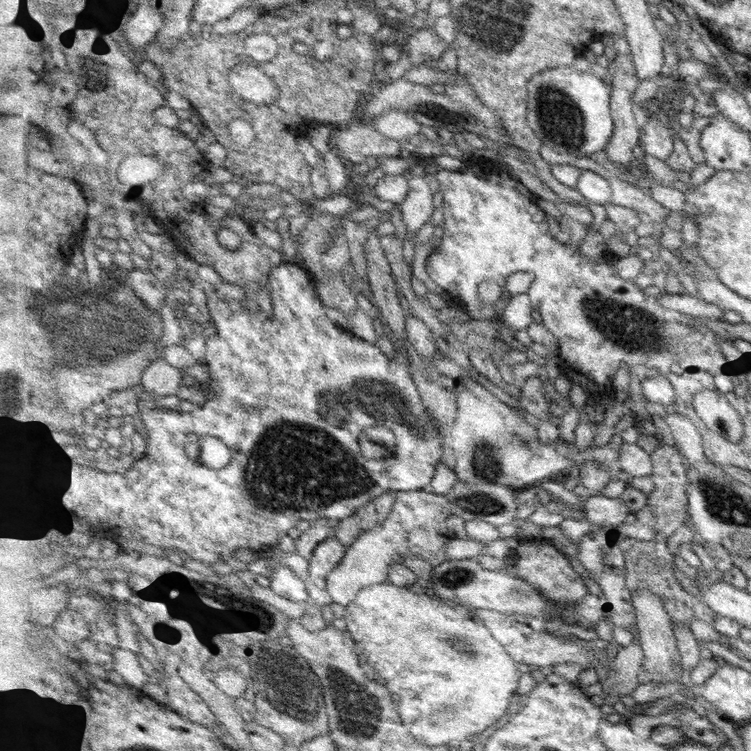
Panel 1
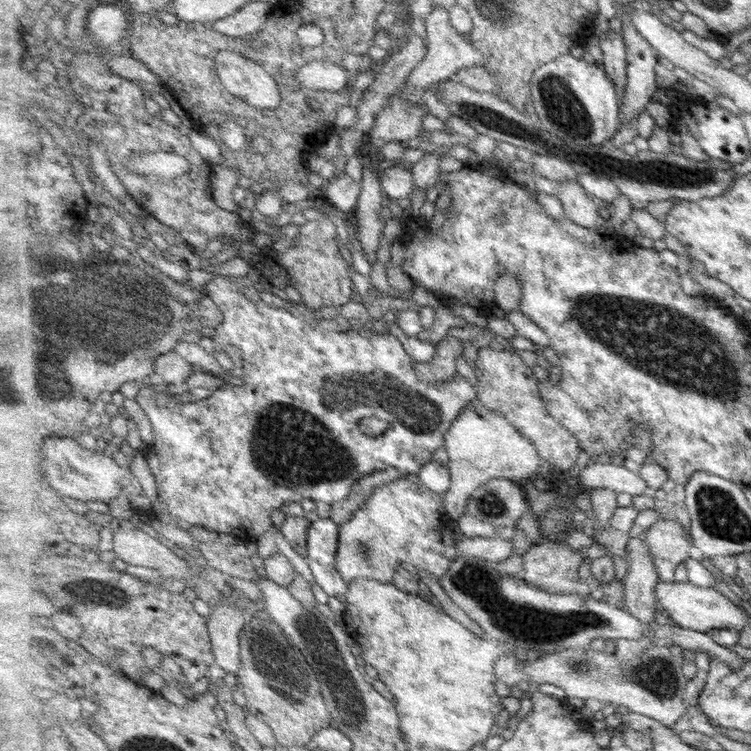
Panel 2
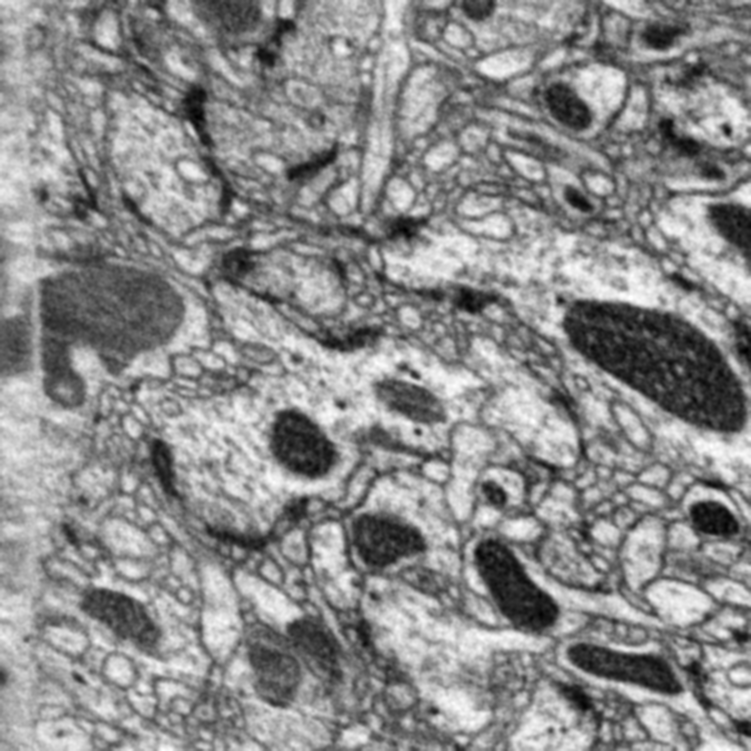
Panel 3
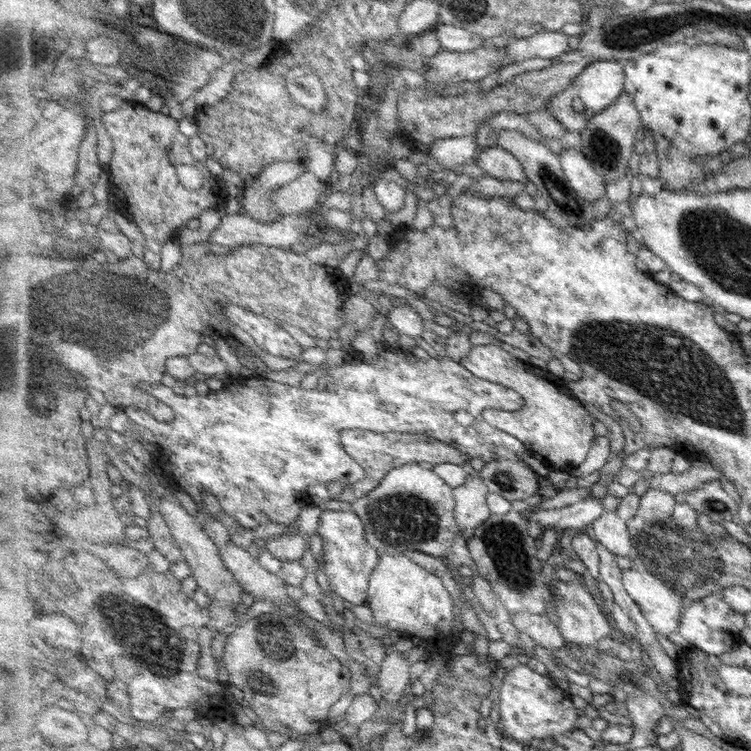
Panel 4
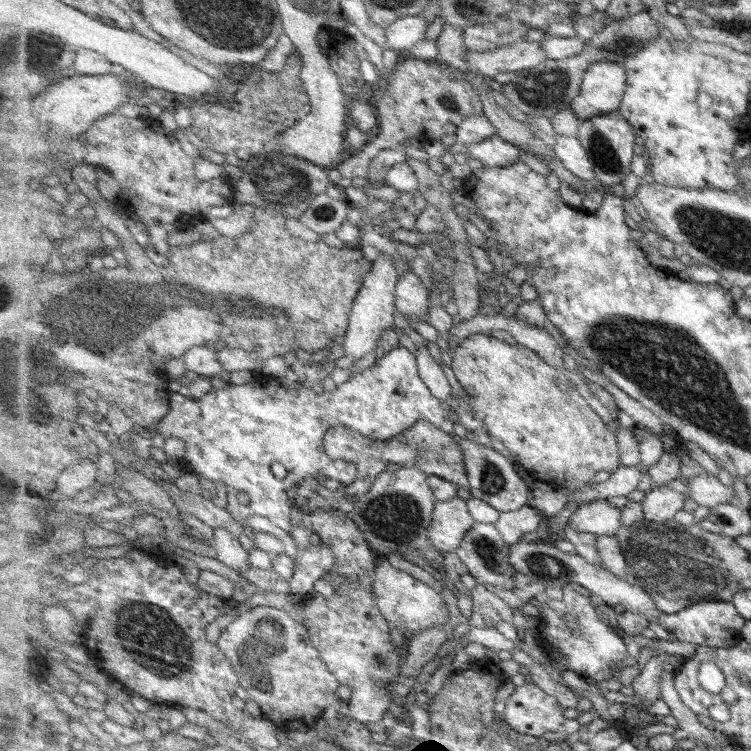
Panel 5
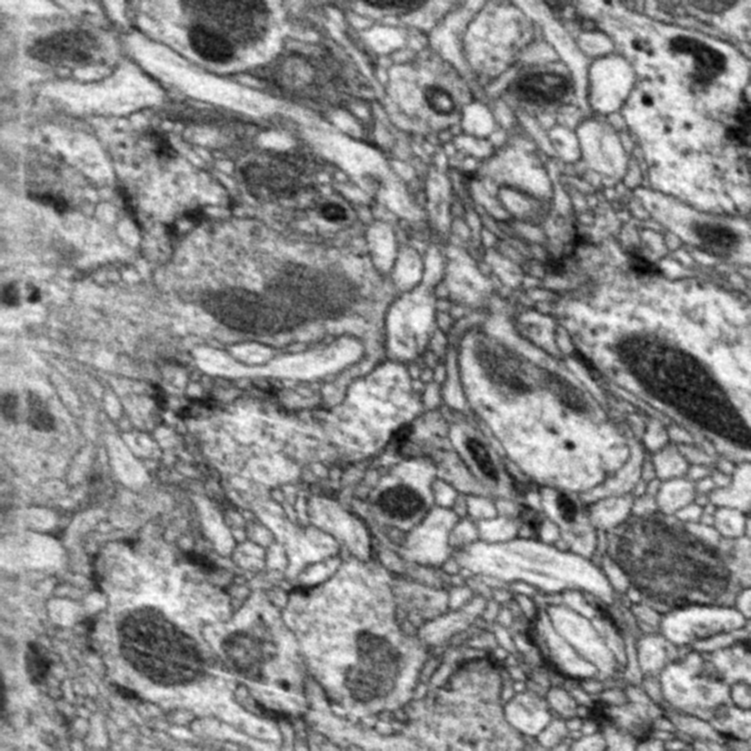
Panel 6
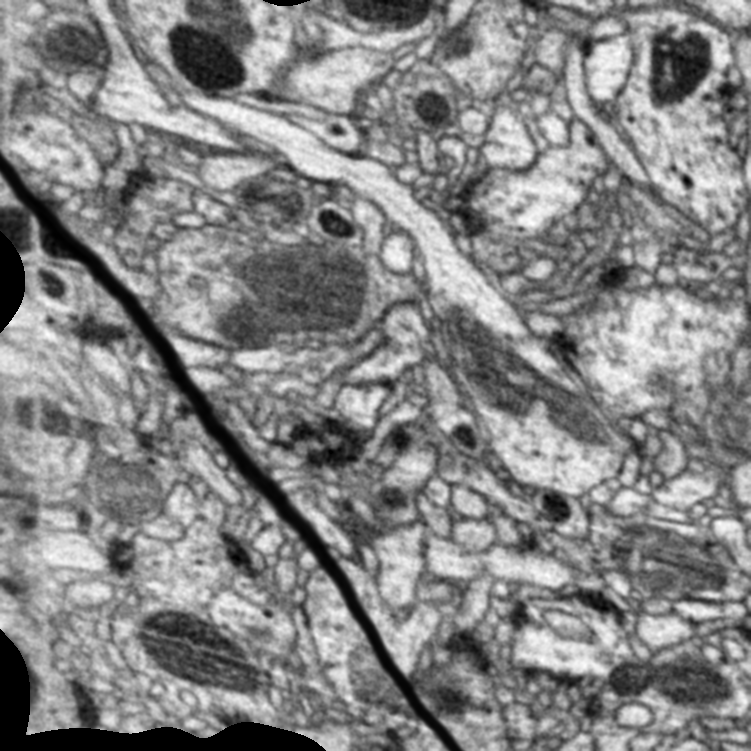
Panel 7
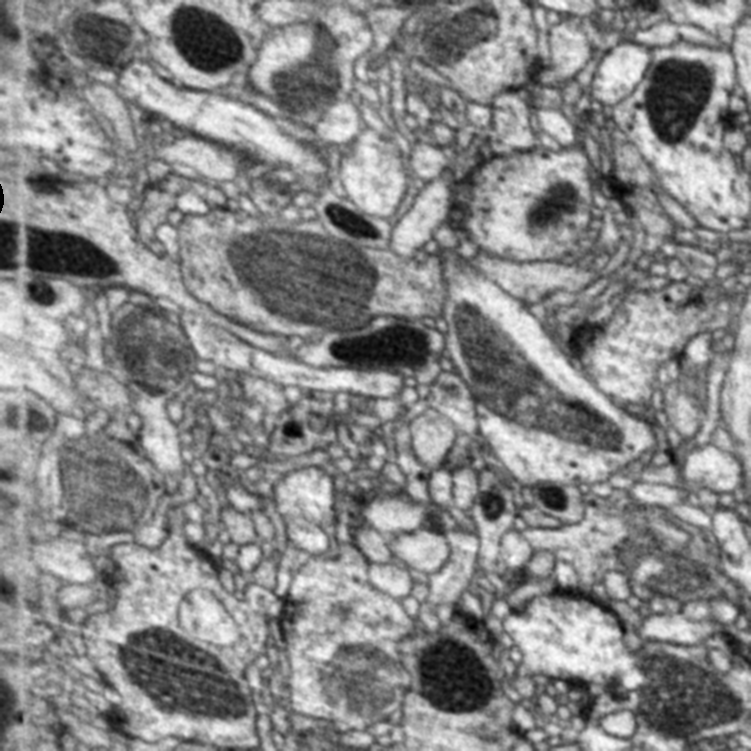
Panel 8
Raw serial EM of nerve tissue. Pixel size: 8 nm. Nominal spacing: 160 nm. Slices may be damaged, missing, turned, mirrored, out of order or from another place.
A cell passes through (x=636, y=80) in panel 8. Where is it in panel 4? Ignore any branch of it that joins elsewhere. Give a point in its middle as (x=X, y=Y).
(x=601, y=84)

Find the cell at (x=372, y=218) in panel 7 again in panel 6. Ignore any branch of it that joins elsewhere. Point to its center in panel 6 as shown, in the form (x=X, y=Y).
(x=384, y=247)

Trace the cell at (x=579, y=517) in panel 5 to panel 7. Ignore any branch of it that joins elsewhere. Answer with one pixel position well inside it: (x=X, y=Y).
(x=628, y=501)

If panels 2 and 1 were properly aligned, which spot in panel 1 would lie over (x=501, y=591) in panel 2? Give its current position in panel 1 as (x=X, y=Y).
(x=510, y=579)

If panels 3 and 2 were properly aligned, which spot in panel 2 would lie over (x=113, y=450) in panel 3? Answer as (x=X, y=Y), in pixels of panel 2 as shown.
(x=107, y=457)

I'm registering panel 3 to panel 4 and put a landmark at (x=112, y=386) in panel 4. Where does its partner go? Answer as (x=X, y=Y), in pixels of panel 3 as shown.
(x=128, y=382)

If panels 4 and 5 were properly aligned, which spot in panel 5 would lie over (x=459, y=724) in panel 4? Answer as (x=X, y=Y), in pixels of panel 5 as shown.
(x=465, y=739)

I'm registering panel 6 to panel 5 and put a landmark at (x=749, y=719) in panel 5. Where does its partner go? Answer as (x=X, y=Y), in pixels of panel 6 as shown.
(x=749, y=719)

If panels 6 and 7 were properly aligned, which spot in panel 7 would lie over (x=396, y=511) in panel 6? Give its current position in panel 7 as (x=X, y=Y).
(x=387, y=515)

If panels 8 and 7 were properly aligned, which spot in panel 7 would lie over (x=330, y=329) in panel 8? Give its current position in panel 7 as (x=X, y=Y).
(x=323, y=331)

